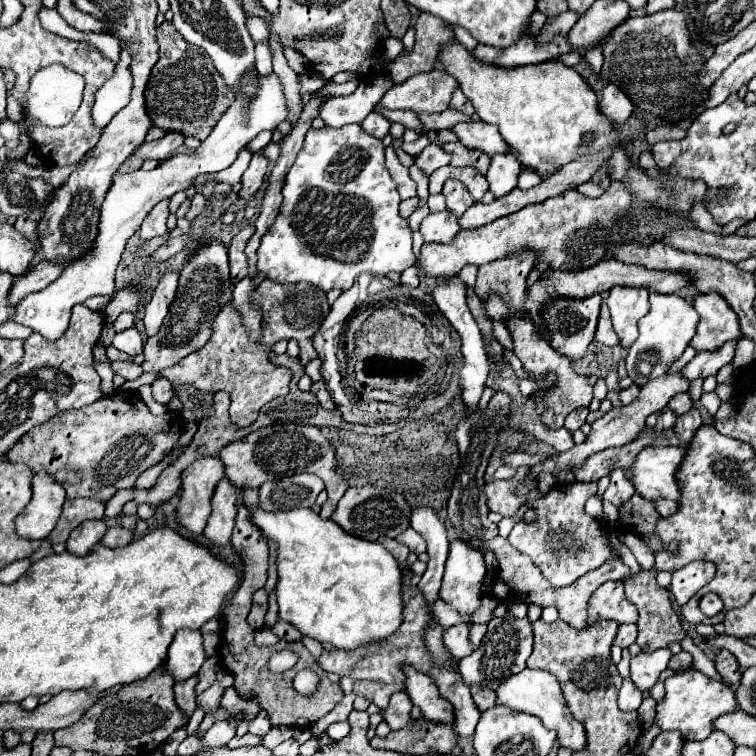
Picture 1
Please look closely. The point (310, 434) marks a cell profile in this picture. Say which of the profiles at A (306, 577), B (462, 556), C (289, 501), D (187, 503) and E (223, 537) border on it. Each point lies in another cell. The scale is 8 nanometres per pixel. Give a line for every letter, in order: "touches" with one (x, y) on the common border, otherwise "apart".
A: touches (321, 517)
B: apart
C: touches (296, 474)
D: touches (223, 465)
E: touches (230, 482)

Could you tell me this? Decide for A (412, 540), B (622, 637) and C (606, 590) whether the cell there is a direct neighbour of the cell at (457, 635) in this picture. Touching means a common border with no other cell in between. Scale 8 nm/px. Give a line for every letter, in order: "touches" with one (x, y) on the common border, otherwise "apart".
A: apart
B: apart
C: apart

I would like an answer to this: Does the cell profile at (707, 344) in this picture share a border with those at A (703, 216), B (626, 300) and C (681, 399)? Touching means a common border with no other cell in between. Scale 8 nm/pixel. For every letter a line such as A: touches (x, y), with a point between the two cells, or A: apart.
A: apart
B: apart
C: apart

